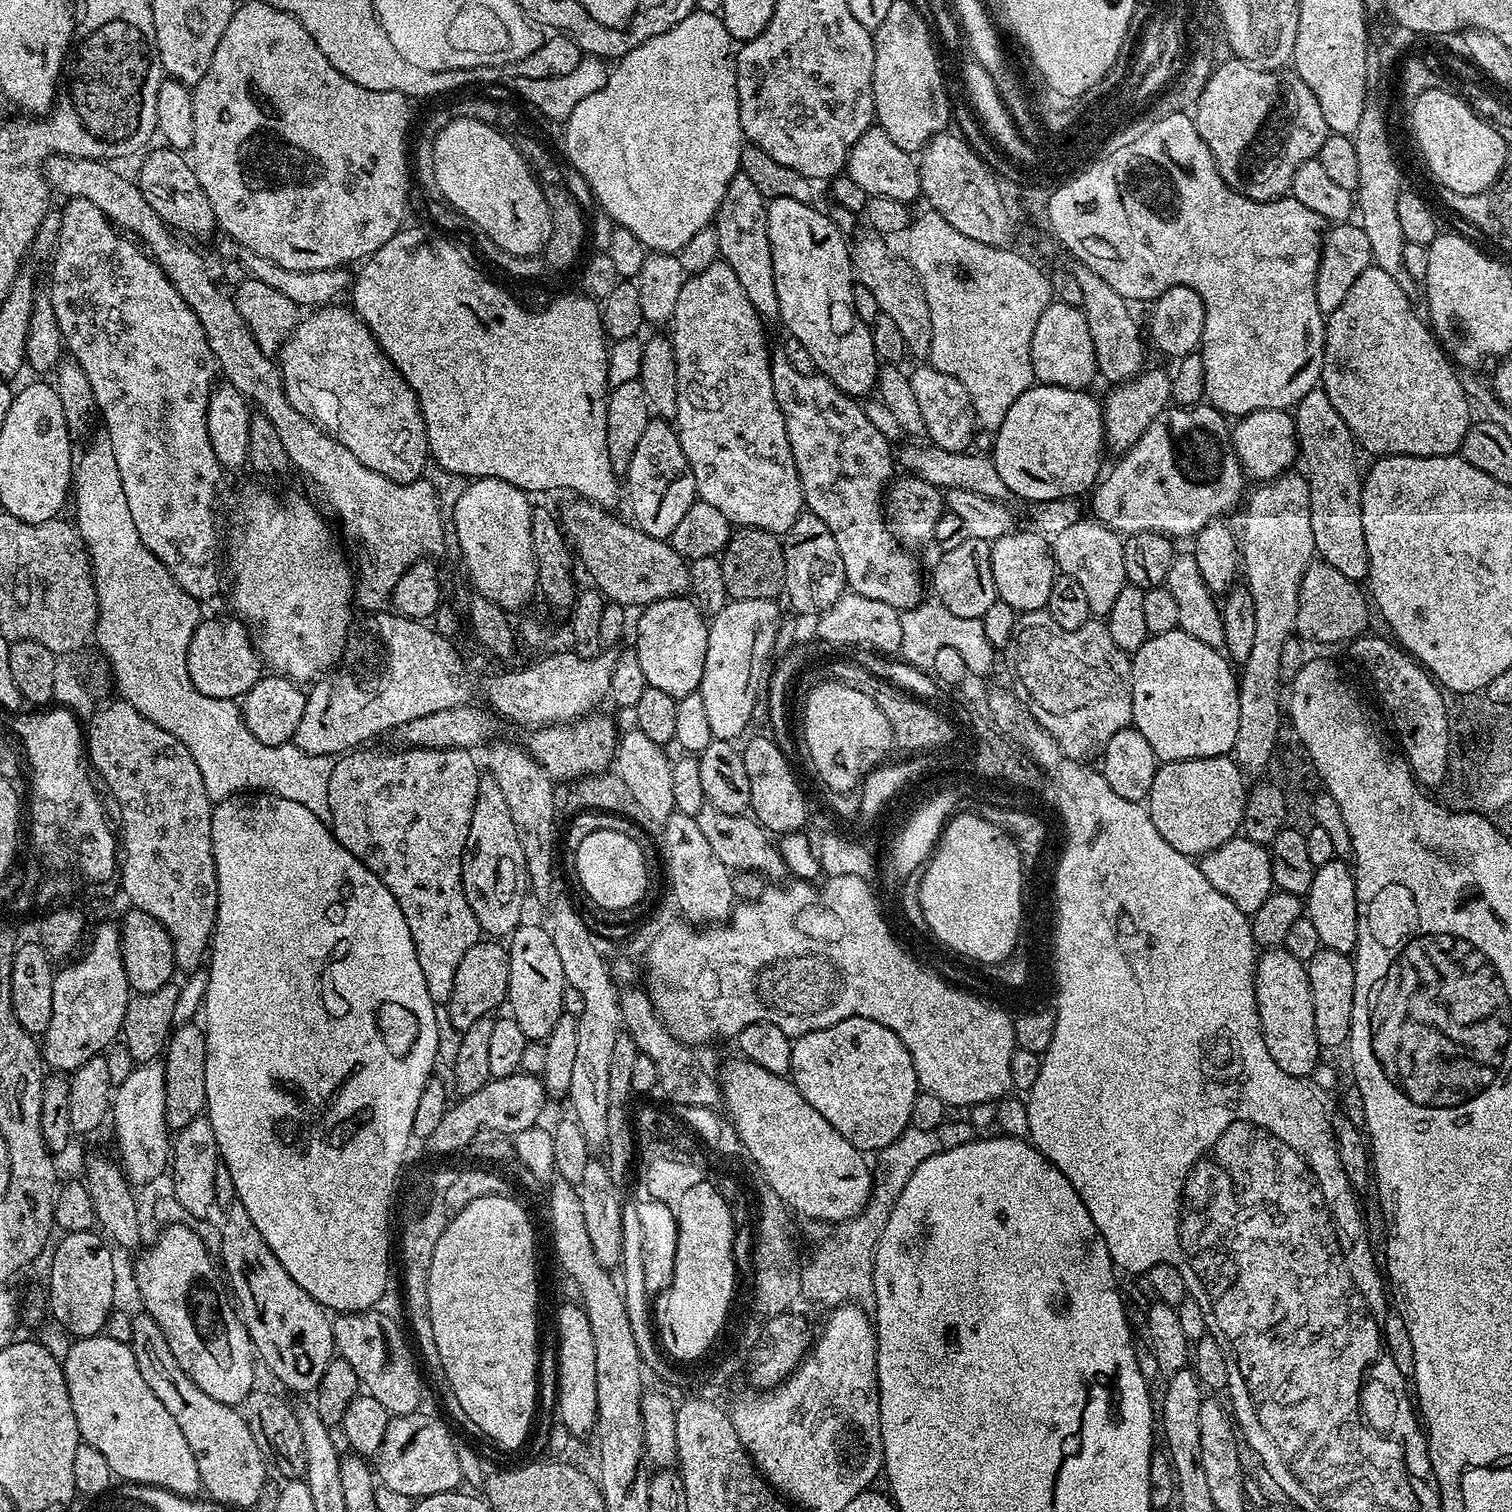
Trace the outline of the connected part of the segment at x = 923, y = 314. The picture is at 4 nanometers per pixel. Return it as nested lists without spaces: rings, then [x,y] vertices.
[[[879,234],[867,235],[857,235],[851,241],[853,277],[862,286],[866,286],[866,290],[870,290],[870,294],[874,294],[880,312],[888,315],[896,323],[898,331],[902,333],[905,349],[911,355],[913,352],[920,358],[927,357],[932,337],[930,306],[926,302],[926,290],[922,290],[920,276],[914,271],[907,259],[900,257],[899,260],[896,256],[888,256],[889,241],[885,237]]]

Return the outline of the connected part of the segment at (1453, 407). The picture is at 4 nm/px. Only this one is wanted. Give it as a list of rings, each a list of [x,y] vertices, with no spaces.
[[[1370,266],[1358,274],[1354,281],[1354,286],[1350,286],[1350,294],[1346,294],[1342,306],[1338,310],[1327,313],[1326,323],[1324,325],[1324,361],[1320,367],[1320,384],[1324,393],[1334,402],[1334,410],[1342,414],[1346,426],[1352,432],[1352,438],[1356,441],[1361,449],[1368,452],[1376,452],[1377,457],[1381,456],[1450,456],[1460,451],[1460,443],[1466,434],[1469,426],[1466,396],[1460,385],[1460,376],[1454,367],[1447,352],[1441,348],[1436,337],[1432,334],[1432,329],[1422,319],[1418,313],[1412,309],[1413,301],[1404,296],[1402,289],[1390,278],[1386,271]]]

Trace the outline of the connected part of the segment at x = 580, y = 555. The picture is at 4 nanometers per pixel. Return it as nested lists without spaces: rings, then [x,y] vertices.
[[[572,498],[559,513],[558,519],[568,538],[575,559],[584,563],[593,585],[613,604],[647,606],[667,600],[669,596],[683,597],[688,588],[689,561],[672,549],[668,540],[659,540],[633,527],[627,519],[619,520],[611,511],[588,500]]]

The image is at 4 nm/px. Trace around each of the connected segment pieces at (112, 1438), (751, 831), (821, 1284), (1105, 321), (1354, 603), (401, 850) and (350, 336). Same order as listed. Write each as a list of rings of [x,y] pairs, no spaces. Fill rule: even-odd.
[[[106,1334],[85,1336],[69,1346],[68,1353],[62,1356],[62,1367],[80,1439],[106,1457],[113,1477],[138,1484],[153,1484],[154,1487],[188,1497],[195,1497],[201,1491],[198,1462],[194,1462],[186,1437],[182,1435],[182,1430],[178,1430],[178,1422],[170,1418],[170,1410],[166,1410],[158,1394],[146,1386],[146,1378],[142,1378],[142,1370],[138,1370],[131,1344],[114,1342],[114,1338]]]
[[[705,803],[695,818],[703,837],[718,857],[718,862],[725,864],[729,870],[756,872],[768,882],[780,882],[789,875],[786,862],[782,862],[780,849],[774,843],[773,837],[751,815],[722,814],[722,810],[714,810],[714,806]]]
[[[909,1126],[890,1142],[890,1146],[881,1148],[874,1156],[874,1175],[872,1192],[868,1204],[854,1217],[843,1223],[825,1223],[812,1220],[807,1230],[812,1243],[812,1261],[804,1272],[804,1295],[836,1296],[837,1305],[859,1302],[868,1306],[874,1301],[874,1254],[878,1246],[878,1238],[882,1230],[886,1230],[886,1222],[890,1222],[890,1210],[894,1210],[894,1202],[898,1202],[898,1194],[902,1194],[906,1182],[910,1182],[910,1174],[926,1158],[942,1151],[939,1135],[930,1130]]]
[[[1075,261],[1069,265],[1068,270],[1074,274],[1078,286],[1082,289],[1081,310],[1088,323],[1099,375],[1110,380],[1112,384],[1132,379],[1143,369],[1144,348],[1138,326],[1129,310],[1131,308],[1129,301],[1124,300],[1084,263]]]
[[[1313,561],[1300,580],[1295,635],[1307,643],[1318,644],[1336,644],[1345,639],[1345,642],[1351,642],[1363,635],[1369,629],[1372,610],[1365,591],[1359,588],[1357,581],[1346,578],[1328,563]]]
[[[364,746],[359,750],[349,750],[333,763],[330,770],[330,786],[328,787],[328,805],[330,806],[330,827],[332,833],[358,858],[358,862],[365,864],[375,876],[380,879],[394,894],[398,906],[402,906],[402,914],[406,917],[406,926],[410,926],[410,934],[414,938],[414,950],[418,954],[418,966],[422,966],[422,978],[426,978],[426,991],[435,1004],[447,1005],[450,998],[450,990],[454,990],[454,974],[458,970],[458,962],[466,955],[470,946],[477,944],[482,938],[482,931],[478,918],[474,916],[466,894],[463,892],[463,850],[466,846],[467,835],[470,831],[471,812],[474,810],[474,802],[478,794],[478,778],[482,771],[481,765],[476,765],[473,753],[467,748],[409,748],[401,747],[400,752],[383,752],[374,746]]]
[[[339,304],[325,305],[323,308],[315,309],[308,316],[304,317],[297,323],[297,326],[292,335],[284,341],[283,346],[278,353],[278,363],[280,373],[288,372],[288,379],[292,380],[292,384],[304,384],[304,388],[312,388],[312,396],[316,396],[316,400],[320,400],[320,408],[316,408],[316,412],[320,412],[320,416],[324,416],[324,420],[328,420],[328,428],[324,432],[328,436],[346,446],[354,457],[364,466],[369,466],[370,470],[374,470],[378,474],[382,474],[386,478],[390,478],[399,484],[409,484],[415,480],[421,479],[425,475],[424,467],[430,464],[428,454],[428,439],[426,438],[425,419],[422,418],[421,406],[417,400],[417,395],[414,390],[410,389],[410,384],[402,378],[401,372],[394,367],[393,362],[378,346],[373,338],[372,332],[360,320],[349,307],[338,306]]]

